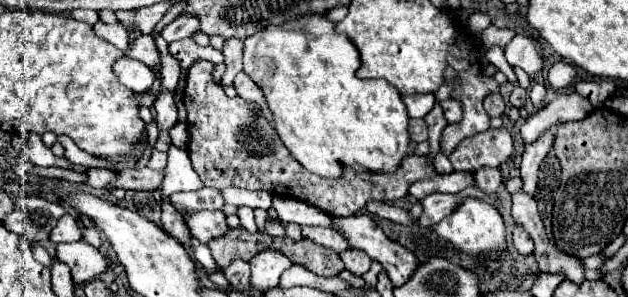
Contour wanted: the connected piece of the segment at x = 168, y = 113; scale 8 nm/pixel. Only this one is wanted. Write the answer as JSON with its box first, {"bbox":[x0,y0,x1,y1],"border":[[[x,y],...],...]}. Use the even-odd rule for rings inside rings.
{"bbox":[154,93,178,151],"border":[[[158,93],[158,99],[154,103],[156,109],[156,123],[158,123],[158,141],[156,141],[156,149],[158,151],[168,151],[170,147],[170,129],[178,123],[178,111],[172,99],[172,93]]]}

